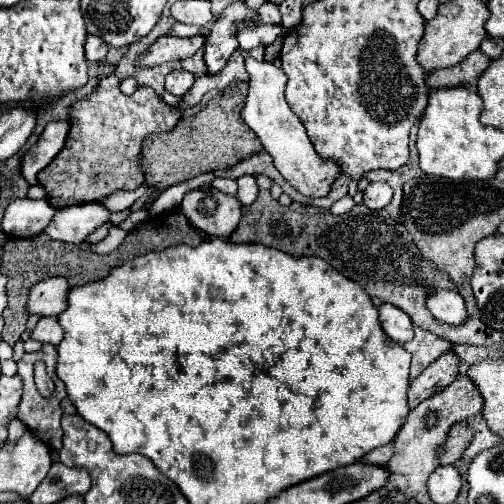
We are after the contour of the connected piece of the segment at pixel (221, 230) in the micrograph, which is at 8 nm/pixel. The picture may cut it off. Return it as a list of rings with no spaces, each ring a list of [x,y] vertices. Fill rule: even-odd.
[[[215,188],[187,192],[181,210],[191,226],[217,238],[229,238],[241,220],[239,200]]]

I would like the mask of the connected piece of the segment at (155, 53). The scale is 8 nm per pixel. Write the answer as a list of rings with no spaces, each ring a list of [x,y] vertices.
[[[163,36],[151,46],[151,52],[139,56],[139,64],[153,66],[153,64],[163,64],[163,62],[173,62],[173,60],[185,60],[193,56],[203,44],[205,44],[203,36],[191,36],[191,38]]]

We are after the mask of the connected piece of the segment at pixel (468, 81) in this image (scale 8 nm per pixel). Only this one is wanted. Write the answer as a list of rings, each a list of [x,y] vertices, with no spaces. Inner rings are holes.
[[[475,50],[473,54],[469,54],[465,58],[465,62],[453,66],[453,68],[431,72],[427,76],[427,86],[433,90],[453,88],[453,86],[475,90],[479,76],[487,70],[489,64],[491,64],[491,58],[487,54],[483,54],[481,50]]]

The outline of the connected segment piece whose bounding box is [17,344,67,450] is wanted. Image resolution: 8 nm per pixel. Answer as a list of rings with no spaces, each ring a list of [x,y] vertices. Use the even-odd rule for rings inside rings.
[[[45,344],[45,350],[43,352],[25,352],[23,358],[17,362],[19,364],[19,376],[23,376],[23,382],[25,382],[25,388],[23,388],[23,398],[21,398],[21,404],[19,404],[19,414],[17,418],[23,420],[27,424],[27,428],[37,436],[41,438],[45,444],[49,444],[51,448],[59,450],[63,446],[63,430],[61,430],[61,416],[63,416],[63,410],[61,410],[61,400],[67,396],[65,394],[65,384],[57,378],[55,374],[55,364],[57,364],[57,348],[55,346],[49,346]],[[37,360],[43,360],[47,364],[47,372],[49,376],[53,378],[55,382],[55,392],[49,396],[49,398],[43,398],[33,382],[33,364]]]

